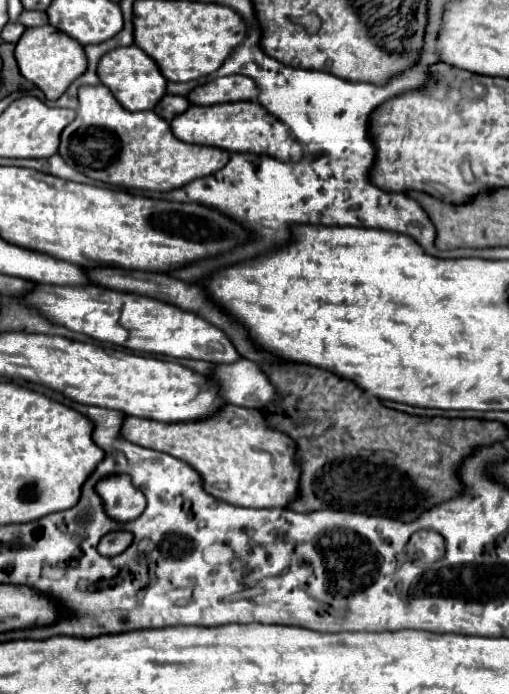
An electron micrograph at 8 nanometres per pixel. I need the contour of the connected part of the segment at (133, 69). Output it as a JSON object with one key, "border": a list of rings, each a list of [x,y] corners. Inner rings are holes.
{"border":[[[136,45],[118,47],[118,49],[102,55],[102,59],[98,63],[98,77],[100,77],[100,83],[108,85],[108,89],[116,97],[116,101],[128,111],[154,109],[154,105],[166,93],[166,79],[162,77],[158,65]]]}

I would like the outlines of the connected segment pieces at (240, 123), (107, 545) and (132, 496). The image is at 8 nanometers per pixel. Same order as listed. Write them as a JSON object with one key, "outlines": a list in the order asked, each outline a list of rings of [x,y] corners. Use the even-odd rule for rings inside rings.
{"outlines":[[[[238,101],[238,103],[224,103],[212,107],[190,105],[184,113],[176,115],[170,121],[170,129],[180,141],[212,145],[228,153],[258,153],[258,155],[270,155],[280,161],[302,159],[302,145],[290,135],[288,127],[282,121],[278,121],[274,115],[270,115],[258,101]]],[[[114,531],[114,533],[108,533],[100,539],[98,543],[98,551],[104,555],[104,557],[116,557],[120,555],[122,551],[128,549],[128,545],[132,543],[132,533],[128,531]]],[[[108,475],[96,483],[96,493],[102,499],[104,513],[120,523],[134,521],[146,507],[144,495],[132,485],[128,475]]]]}

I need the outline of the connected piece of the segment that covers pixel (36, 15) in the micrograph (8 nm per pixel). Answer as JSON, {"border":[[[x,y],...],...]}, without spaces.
{"border":[[[22,11],[20,17],[18,17],[18,21],[22,25],[26,25],[26,27],[38,27],[38,25],[46,25],[48,17],[42,11]]]}

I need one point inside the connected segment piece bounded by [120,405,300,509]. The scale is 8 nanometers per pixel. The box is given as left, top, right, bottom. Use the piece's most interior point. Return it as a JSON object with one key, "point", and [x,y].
{"point":[241,461]}

